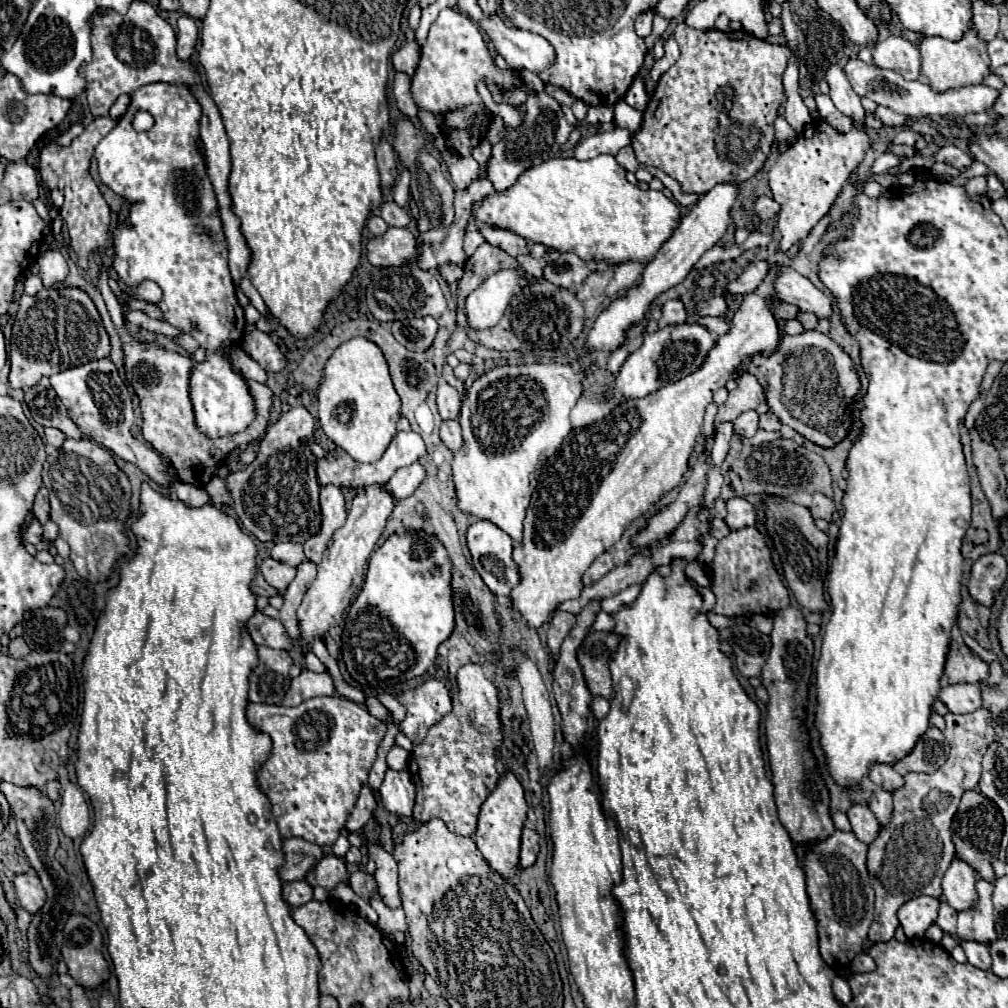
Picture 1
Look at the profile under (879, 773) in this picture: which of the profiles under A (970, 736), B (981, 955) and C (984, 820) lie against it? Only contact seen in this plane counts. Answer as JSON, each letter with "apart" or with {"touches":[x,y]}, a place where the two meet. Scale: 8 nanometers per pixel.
{"A":{"touches":[901,785]},"B":"apart","C":"apart"}

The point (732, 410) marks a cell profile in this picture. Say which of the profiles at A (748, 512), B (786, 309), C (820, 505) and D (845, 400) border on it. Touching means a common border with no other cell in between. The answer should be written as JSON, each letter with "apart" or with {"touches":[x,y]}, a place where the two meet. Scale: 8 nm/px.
{"A":"apart","B":"apart","C":"apart","D":{"touches":[757,380]}}

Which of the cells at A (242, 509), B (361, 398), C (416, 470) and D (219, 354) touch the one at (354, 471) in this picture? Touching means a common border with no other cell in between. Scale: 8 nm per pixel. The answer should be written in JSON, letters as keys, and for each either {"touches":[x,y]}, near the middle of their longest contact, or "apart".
{"A":{"touches":[316,473]},"B":{"touches":[366,462]},"C":{"touches":[400,468]},"D":"apart"}

